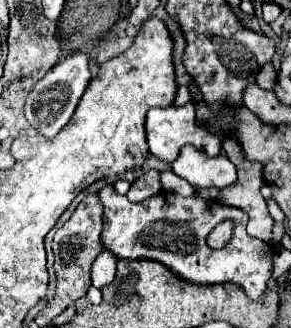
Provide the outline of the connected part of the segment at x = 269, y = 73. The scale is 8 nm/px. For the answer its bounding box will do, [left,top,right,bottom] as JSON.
[257,64,275,92]

